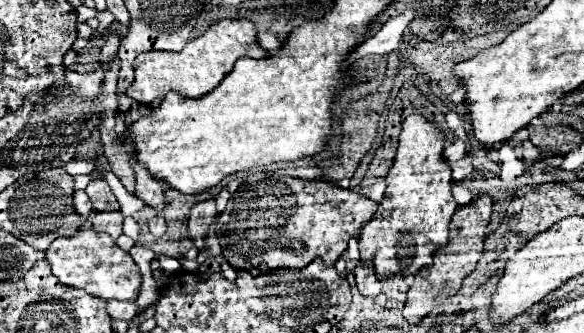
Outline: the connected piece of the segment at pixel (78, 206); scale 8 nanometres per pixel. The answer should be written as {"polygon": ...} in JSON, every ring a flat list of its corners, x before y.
{"polygon":[[77,190,77,192,73,194,73,208,75,208,75,212,77,212,79,216,87,216,87,214,91,212,91,200,89,200,89,196,85,194,85,190]]}

